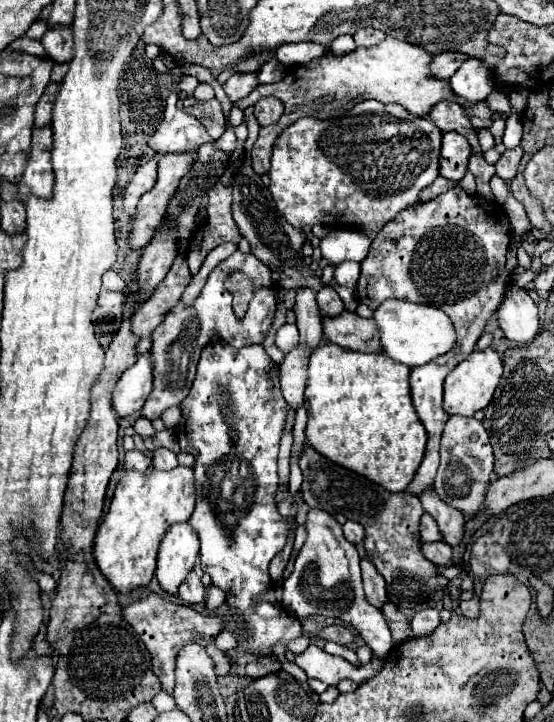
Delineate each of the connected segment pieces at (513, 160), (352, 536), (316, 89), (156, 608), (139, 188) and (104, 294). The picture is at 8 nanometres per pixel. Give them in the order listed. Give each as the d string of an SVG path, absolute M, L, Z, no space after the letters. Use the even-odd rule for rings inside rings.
M515 147L515 149L507 149L507 151L499 157L499 161L495 163L495 167L497 167L497 175L499 175L503 181L511 181L511 179L515 177L515 173L517 173L517 163L519 163L521 155L523 155L521 147Z
M347 521L347 523L343 525L343 531L345 531L345 537L347 537L351 543L359 543L359 541L365 537L363 527L361 527L359 523L355 523L355 521Z
M385 37L375 47L357 47L355 51L343 53L343 55L335 55L335 53L327 51L327 55L319 57L317 61L293 67L285 75L283 81L279 81L275 85L255 87L255 91L251 95L247 95L245 99L241 99L235 105L245 109L245 107L255 105L261 97L277 97L279 101L283 101L285 113L275 125L261 127L259 137L251 151L253 169L259 175L269 171L269 159L271 159L271 149L273 149L275 139L279 137L279 133L285 127L295 123L299 117L307 117L307 115L323 117L323 119L335 117L341 113L341 107L349 109L349 107L353 107L355 101L363 101L363 99L379 99L381 103L399 103L413 115L427 115L429 109L441 99L455 99L461 105L469 105L469 103L461 101L447 83L437 81L429 75L429 63L431 63L431 53L427 53L425 49L399 41L399 39L393 39L393 37Z
M153 591L147 597L143 597L143 599L137 599L137 601L131 601L127 605L123 605L121 611L123 611L123 619L135 629L135 633L141 637L141 641L149 649L149 653L153 657L153 671L157 673L157 677L161 681L161 687L167 693L171 693L173 691L173 685L175 685L173 671L175 671L177 651L185 643L191 643L195 639L195 635L201 635L207 641L205 649L211 655L213 663L215 663L217 675L227 675L231 663L225 657L225 653L219 651L219 649L215 649L215 645L213 645L215 637L223 629L223 619L221 617L203 617L197 611L189 611L189 605L175 605L171 601L165 601L161 595L157 595Z
M149 159L135 171L135 177L129 181L129 185L123 193L123 205L125 205L125 211L129 213L129 217L135 215L139 197L155 185L155 179L157 179L157 161L155 159Z
M101 291L97 307L93 311L93 325L95 325L95 337L99 339L101 347L105 349L113 335L119 331L119 325L123 321L123 309L125 309L127 293L113 293L113 291Z

